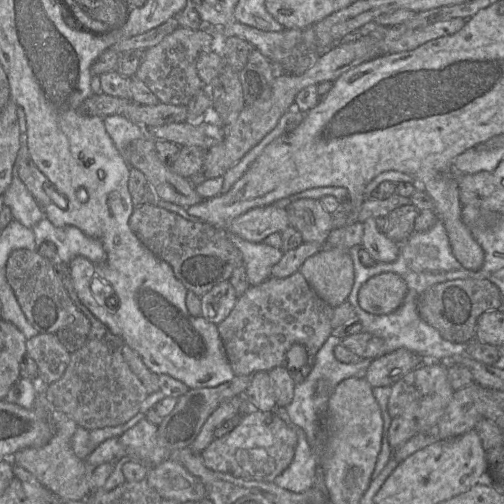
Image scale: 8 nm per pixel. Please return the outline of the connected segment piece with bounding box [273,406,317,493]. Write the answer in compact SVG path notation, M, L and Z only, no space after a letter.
M277 406L274 412L293 427L298 440L291 464L273 482L277 486L292 492L304 492L314 486L317 454L309 445L305 432L291 423L285 407Z

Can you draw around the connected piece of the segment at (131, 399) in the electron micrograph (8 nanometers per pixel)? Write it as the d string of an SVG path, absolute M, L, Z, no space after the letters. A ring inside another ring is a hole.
M87 339L81 348L71 353L62 377L42 387L50 405L74 420L78 427L89 431L126 423L139 412L149 396L124 360L122 351L96 339Z

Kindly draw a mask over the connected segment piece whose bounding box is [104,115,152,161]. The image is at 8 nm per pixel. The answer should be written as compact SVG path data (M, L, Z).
M123 115L106 116L104 124L107 133L125 161L125 151L133 141L152 138L146 133L144 127L130 121Z

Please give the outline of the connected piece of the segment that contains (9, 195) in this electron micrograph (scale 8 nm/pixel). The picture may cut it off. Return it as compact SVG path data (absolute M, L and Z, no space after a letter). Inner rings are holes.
M20 133L20 144L21 147L13 165L11 184L2 196L4 205L11 210L13 220L32 229L44 218L44 213L42 207L39 206L18 175L19 164L22 160L30 157L26 133Z

